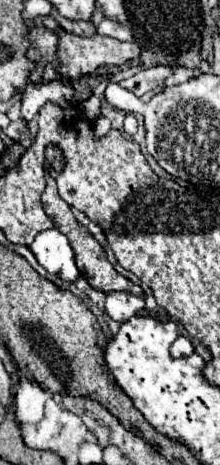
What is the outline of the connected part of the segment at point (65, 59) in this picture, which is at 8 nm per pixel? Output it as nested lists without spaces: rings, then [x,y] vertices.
[[[44,18],[44,26],[46,28],[52,28],[60,34],[60,44],[58,44],[58,60],[60,60],[60,68],[54,68],[54,66],[46,66],[44,70],[44,78],[58,78],[58,76],[68,76],[68,78],[78,78],[78,76],[84,76],[84,74],[90,74],[94,72],[98,66],[120,66],[128,60],[134,60],[140,56],[140,46],[136,42],[120,42],[116,38],[110,38],[110,36],[92,36],[92,38],[82,38],[82,36],[76,36],[76,34],[68,34],[66,30],[62,30],[58,26],[58,22],[54,18]]]

